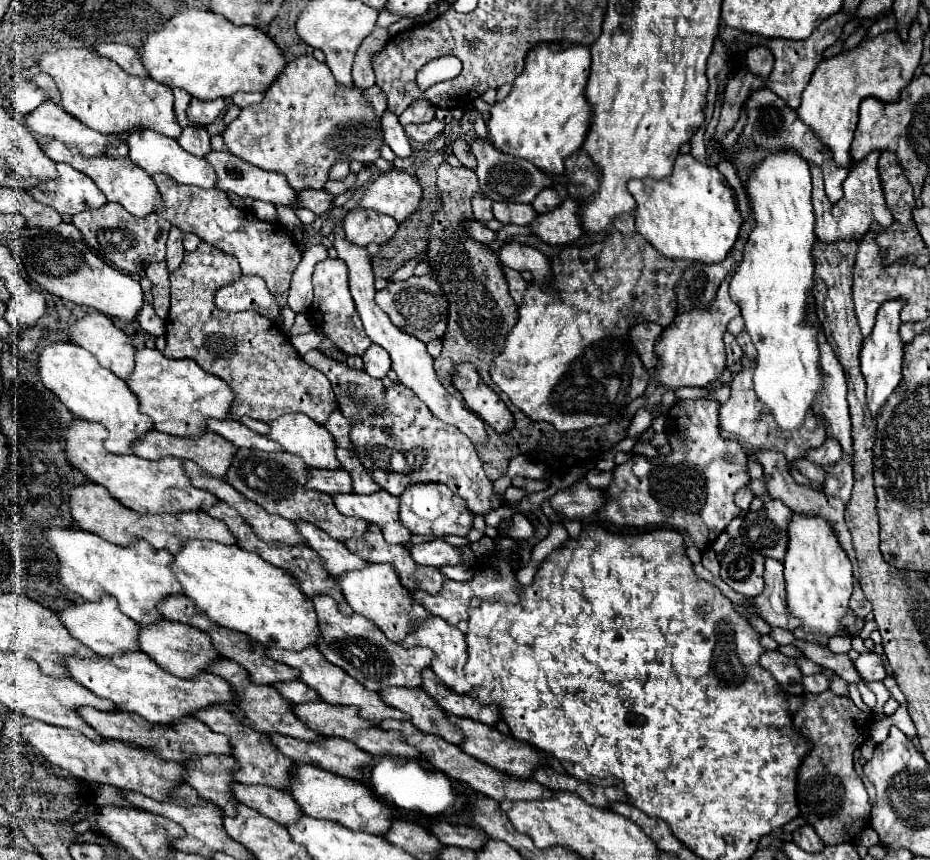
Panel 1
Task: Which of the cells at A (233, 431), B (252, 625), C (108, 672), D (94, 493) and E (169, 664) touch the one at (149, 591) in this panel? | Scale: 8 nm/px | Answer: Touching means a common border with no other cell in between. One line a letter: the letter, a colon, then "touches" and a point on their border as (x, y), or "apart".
A: apart
B: touches (175, 575)
C: apart
D: touches (122, 544)
E: touches (150, 622)

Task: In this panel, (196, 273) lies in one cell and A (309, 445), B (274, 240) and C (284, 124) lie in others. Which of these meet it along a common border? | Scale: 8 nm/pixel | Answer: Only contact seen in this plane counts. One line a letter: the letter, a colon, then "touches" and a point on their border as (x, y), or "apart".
A: touches (298, 412)
B: touches (225, 252)
C: apart

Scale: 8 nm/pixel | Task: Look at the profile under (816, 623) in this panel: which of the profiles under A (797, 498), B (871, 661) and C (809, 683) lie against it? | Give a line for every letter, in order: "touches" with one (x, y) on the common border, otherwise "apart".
A: touches (834, 535)
B: apart
C: apart

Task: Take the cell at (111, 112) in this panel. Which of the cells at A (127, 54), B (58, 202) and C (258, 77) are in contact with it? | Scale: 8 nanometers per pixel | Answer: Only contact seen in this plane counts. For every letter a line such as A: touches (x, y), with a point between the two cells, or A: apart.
A: touches (118, 64)
B: apart
C: touches (160, 82)

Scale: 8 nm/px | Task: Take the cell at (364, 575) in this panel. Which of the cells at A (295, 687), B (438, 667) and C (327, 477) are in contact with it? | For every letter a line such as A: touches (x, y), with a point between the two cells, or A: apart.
A: apart
B: touches (412, 626)
C: apart

